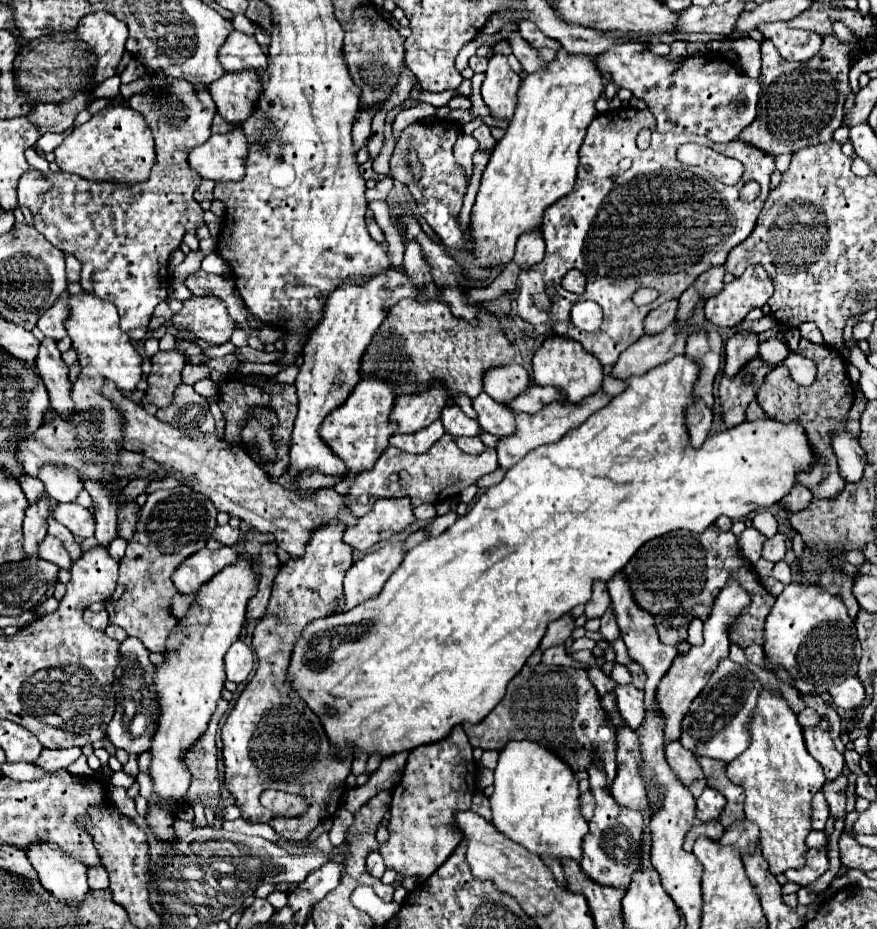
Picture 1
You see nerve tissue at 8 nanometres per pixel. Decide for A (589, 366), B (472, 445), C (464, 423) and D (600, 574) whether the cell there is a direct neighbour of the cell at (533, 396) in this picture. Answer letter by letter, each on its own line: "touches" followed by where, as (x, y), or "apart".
A: touches (550, 386)
B: apart
C: apart
D: apart

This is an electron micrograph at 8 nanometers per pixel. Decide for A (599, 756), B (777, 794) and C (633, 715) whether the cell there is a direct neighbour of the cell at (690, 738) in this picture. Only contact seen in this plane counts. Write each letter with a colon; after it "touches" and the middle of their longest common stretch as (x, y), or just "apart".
A: apart
B: touches (747, 728)
C: apart

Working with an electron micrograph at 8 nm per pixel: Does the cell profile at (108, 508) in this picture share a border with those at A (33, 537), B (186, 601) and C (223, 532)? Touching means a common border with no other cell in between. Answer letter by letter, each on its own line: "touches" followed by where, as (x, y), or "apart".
A: apart
B: apart
C: apart

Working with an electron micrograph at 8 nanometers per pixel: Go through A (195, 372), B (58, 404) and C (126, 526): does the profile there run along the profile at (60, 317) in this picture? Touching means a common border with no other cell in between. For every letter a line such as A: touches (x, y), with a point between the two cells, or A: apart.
A: apart
B: touches (51, 338)
C: touches (68, 316)

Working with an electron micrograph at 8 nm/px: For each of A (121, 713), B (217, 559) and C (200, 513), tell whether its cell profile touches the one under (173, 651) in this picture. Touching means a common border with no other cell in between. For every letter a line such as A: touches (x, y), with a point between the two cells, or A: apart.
A: touches (158, 704)
B: touches (218, 572)
C: touches (169, 636)

